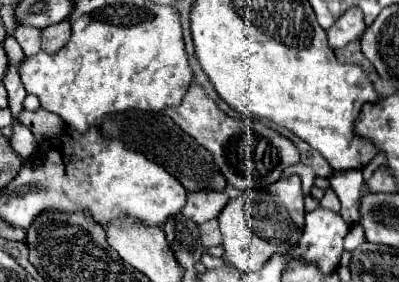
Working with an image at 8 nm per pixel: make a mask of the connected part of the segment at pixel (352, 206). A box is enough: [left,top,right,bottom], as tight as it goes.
[330,170,364,224]

